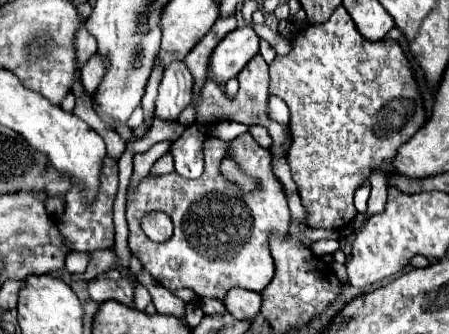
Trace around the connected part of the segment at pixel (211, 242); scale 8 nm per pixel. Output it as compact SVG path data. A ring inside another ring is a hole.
M238 135L232 141L222 141L218 137L206 137L204 141L204 173L198 179L186 179L176 171L156 177L156 179L142 179L136 191L126 201L126 219L130 227L130 253L140 259L144 269L166 289L176 291L180 287L190 287L196 291L200 299L216 297L224 299L224 293L230 287L242 287L248 291L260 293L270 279L274 277L274 261L270 255L270 237L286 237L290 225L290 209L284 195L282 183L276 179L272 171L272 155L268 149L256 145L252 135ZM224 159L232 159L240 165L240 171L246 173L256 181L256 189L244 193L240 185L228 181L220 165ZM148 211L164 211L174 223L174 235L166 243L150 241L144 231L140 229L140 219Z

